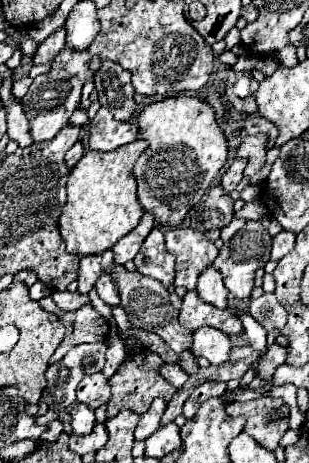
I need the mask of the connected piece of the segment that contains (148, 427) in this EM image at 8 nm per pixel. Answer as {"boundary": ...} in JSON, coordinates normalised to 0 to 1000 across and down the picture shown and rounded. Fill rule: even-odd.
{"boundary":[[[511,860],[492,868],[479,890],[460,894],[453,916],[440,920],[440,933],[434,933],[440,950],[472,950],[485,937],[498,937],[498,929],[518,920],[518,898],[531,894],[531,886],[537,886],[537,864]]]}

